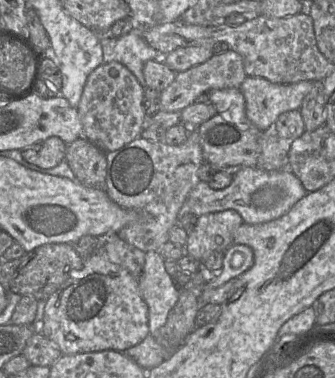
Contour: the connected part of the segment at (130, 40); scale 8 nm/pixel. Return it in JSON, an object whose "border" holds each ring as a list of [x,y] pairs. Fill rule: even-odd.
{"border":[[[136,26],[126,35],[115,38],[115,37],[100,37],[101,45],[102,45],[102,50],[103,50],[103,61],[104,63],[110,63],[112,61],[119,62],[126,66],[137,78],[138,82],[142,85],[143,88],[147,88],[147,83],[144,78],[143,74],[143,67],[144,64],[149,61],[149,60],[155,60],[155,59],[160,59],[161,55],[160,53],[152,48],[144,39],[143,37],[143,31],[144,29],[141,26]]]}

